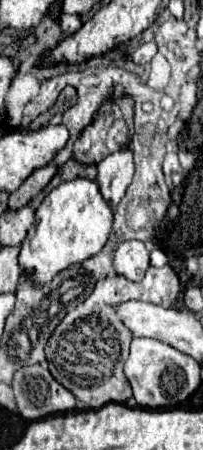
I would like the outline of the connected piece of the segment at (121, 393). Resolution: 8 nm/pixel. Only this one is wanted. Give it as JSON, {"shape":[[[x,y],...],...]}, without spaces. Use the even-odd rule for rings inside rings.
{"shape":[[[149,266],[141,282],[131,282],[119,274],[97,280],[93,294],[77,308],[67,312],[47,340],[45,356],[51,376],[87,408],[101,408],[109,402],[127,402],[131,398],[131,386],[123,374],[123,364],[129,356],[129,344],[133,336],[119,320],[117,304],[127,300],[149,300],[153,304],[171,308],[179,296],[179,290],[181,284],[171,266]]]}

